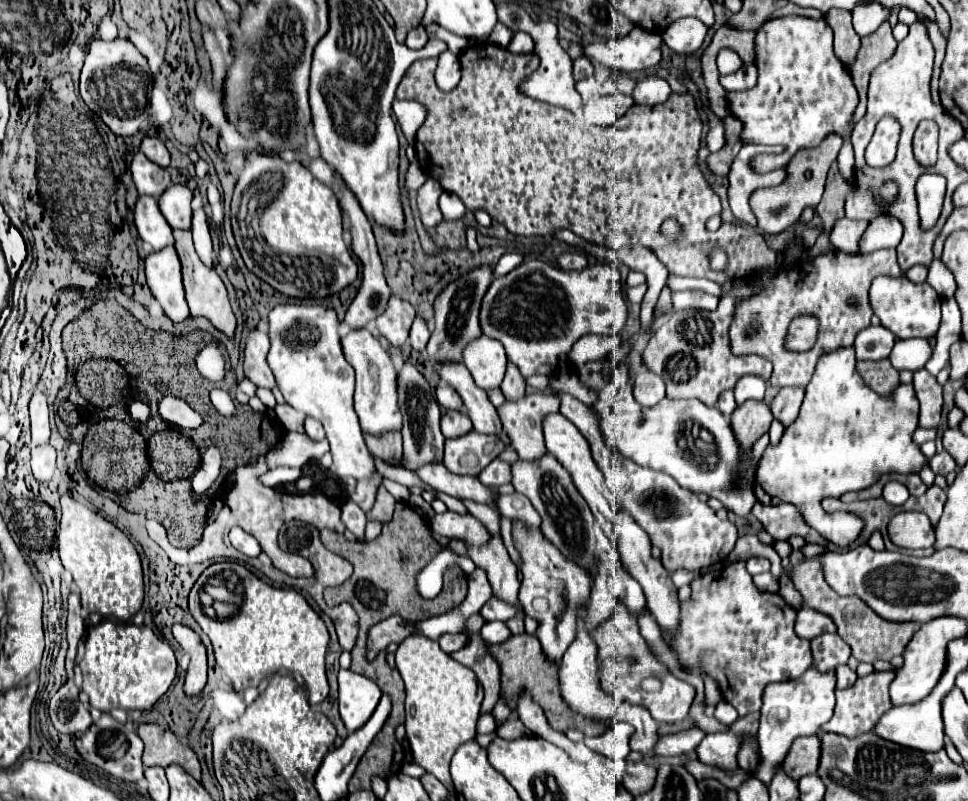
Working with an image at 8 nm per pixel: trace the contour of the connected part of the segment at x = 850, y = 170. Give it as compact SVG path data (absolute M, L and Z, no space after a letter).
M849 141L843 143L839 157L837 157L837 163L839 163L839 171L843 173L843 177L851 179L855 173L855 157L853 157L853 147Z

